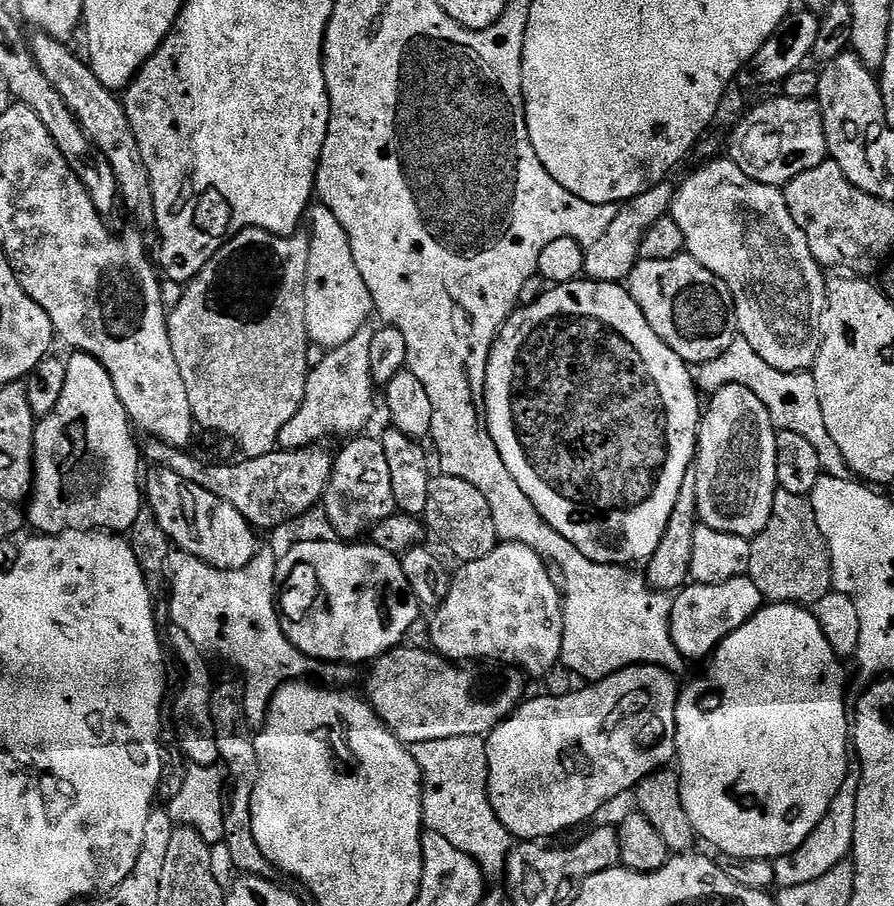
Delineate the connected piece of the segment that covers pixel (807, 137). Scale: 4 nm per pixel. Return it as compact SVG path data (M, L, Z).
M783 94L777 100L764 100L736 124L728 140L727 155L751 180L783 186L798 174L814 170L829 159L824 119L815 99L799 100Z

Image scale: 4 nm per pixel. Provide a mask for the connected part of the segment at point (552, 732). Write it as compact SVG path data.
M635 664L633 668L624 668L605 680L589 683L581 692L568 692L565 696L536 696L533 700L525 699L520 707L507 720L503 720L493 732L489 732L484 740L488 759L488 797L498 822L502 822L502 826L517 841L544 842L547 841L547 836L556 836L567 828L576 828L579 824L586 823L591 816L598 815L615 796L620 796L623 792L631 793L647 776L653 776L654 773L667 769L676 758L678 684L676 688L672 680L675 680L673 673L666 671L665 668L655 668L653 664Z

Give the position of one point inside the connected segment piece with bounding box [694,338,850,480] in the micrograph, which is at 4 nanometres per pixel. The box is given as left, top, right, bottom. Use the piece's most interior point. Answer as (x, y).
(791, 397)

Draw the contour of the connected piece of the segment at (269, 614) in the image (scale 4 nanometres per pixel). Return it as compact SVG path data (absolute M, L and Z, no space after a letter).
M173 550L168 559L166 576L170 578L172 590L172 624L186 630L190 640L205 653L217 652L224 660L229 660L240 671L244 693L244 717L254 730L264 725L272 696L281 688L294 680L311 678L321 686L335 689L351 689L352 683L359 678L361 669L354 664L325 664L323 660L312 660L302 650L298 650L286 638L280 625L278 611L278 589L276 587L277 553L257 551L256 557L242 570L223 572L211 568L206 562L191 556L189 552Z

